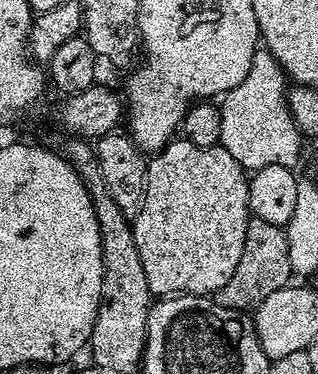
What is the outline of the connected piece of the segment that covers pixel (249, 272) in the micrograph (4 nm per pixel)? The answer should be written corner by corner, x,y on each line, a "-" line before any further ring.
250,218
247,237
243,241
243,257
239,257
239,265
235,265
235,273
231,273
227,285
215,292
215,298
219,305
227,309
249,313
267,297
271,297
275,289
290,286
293,278
291,257
287,257
285,229
271,225
268,221

